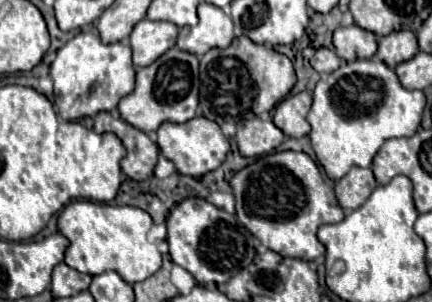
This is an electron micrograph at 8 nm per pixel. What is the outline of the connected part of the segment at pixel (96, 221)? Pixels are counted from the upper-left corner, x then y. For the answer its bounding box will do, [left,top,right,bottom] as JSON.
[57,200,161,284]

